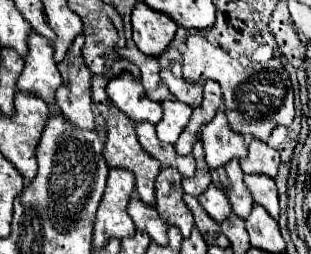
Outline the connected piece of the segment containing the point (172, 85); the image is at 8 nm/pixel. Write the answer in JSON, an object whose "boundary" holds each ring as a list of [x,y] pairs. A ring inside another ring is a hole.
{"boundary":[[[161,69],[161,79],[163,83],[169,87],[169,91],[185,105],[189,105],[191,109],[197,109],[203,101],[203,89],[201,85],[185,85],[185,79],[177,79],[171,71]]]}

